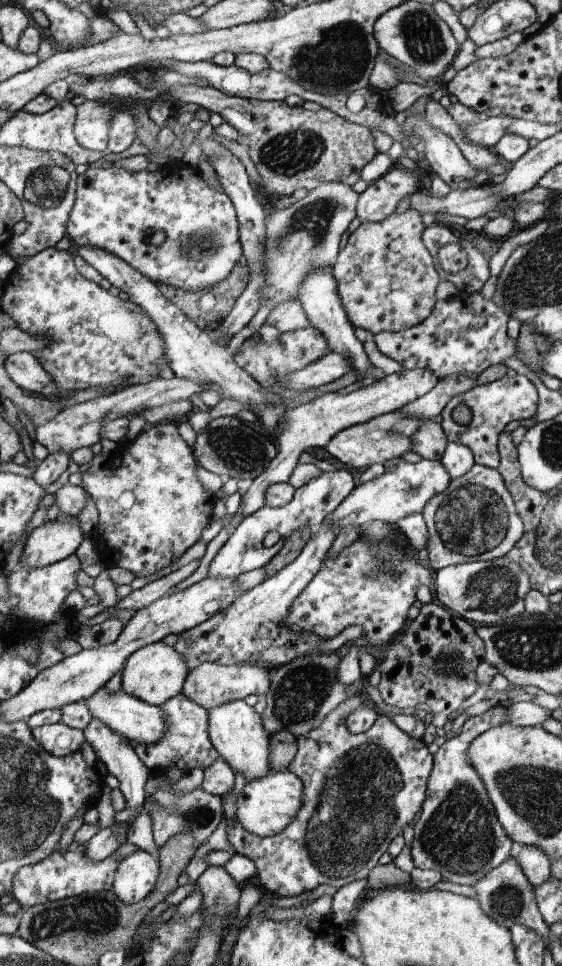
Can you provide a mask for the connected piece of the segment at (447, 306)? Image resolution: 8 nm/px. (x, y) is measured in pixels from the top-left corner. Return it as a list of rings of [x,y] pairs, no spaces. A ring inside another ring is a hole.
[[[480,292],[456,295],[440,301],[422,324],[398,332],[384,331],[375,334],[374,340],[380,352],[401,364],[403,369],[430,369],[439,376],[439,380],[466,372],[480,375],[489,366],[503,364],[512,355],[518,355],[518,342],[512,342],[506,334],[508,320],[506,310],[498,308],[494,301],[484,299]]]

